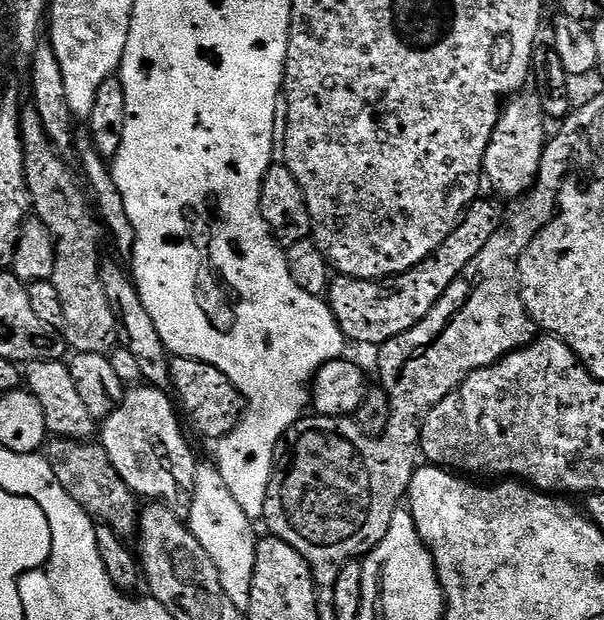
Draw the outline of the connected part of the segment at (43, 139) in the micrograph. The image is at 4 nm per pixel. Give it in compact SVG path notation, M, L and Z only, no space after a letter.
M33 106L22 109L19 125L25 150L25 178L31 195L31 206L34 215L49 230L55 243L55 265L50 281L57 286L57 294L61 298L64 310L65 339L76 353L107 354L119 344L119 323L115 317L113 306L109 306L109 298L105 298L105 286L102 282L101 255L99 256L99 239L104 238L105 232L93 211L92 201L85 191L84 185L75 181L71 168L64 157L56 152L51 140L45 134L45 126Z

